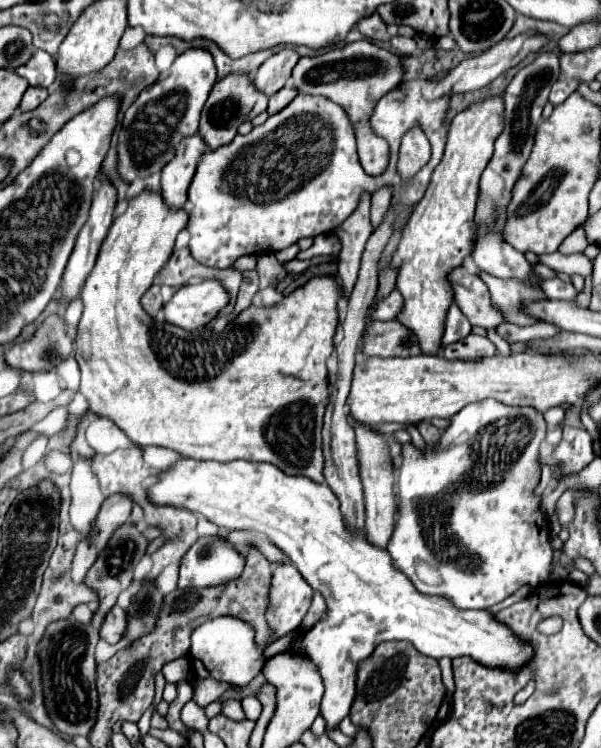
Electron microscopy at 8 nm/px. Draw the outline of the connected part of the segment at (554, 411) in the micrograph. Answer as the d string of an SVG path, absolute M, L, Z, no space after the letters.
M551 408L551 410L547 410L543 416L545 416L547 426L557 426L557 424L561 424L561 422L563 422L565 410L563 410L563 408Z

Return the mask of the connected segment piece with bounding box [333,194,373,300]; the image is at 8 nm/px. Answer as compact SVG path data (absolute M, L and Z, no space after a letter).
M365 194L361 198L361 206L343 222L339 224L333 234L339 238L341 252L337 254L337 266L339 266L339 278L343 284L343 298L349 298L349 292L355 286L361 254L365 248L367 238L373 232L371 220L369 220L369 206L371 206L371 194Z

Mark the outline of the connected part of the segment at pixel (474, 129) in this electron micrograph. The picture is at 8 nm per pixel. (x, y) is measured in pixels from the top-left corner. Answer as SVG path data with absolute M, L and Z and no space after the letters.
M491 98L483 100L479 104L471 104L467 110L459 112L451 126L449 126L449 136L445 144L445 154L439 166L435 168L431 176L431 184L417 204L415 212L409 218L409 224L403 232L403 238L393 254L393 266L399 268L397 274L397 290L405 298L403 312L399 314L399 320L419 338L423 354L437 354L441 350L441 336L443 336L443 322L447 308L453 302L453 292L449 292L447 284L447 274L455 266L463 264L463 258L471 254L473 248L473 236L475 236L475 206L477 206L477 192L479 192L479 178L493 154L493 142L503 130L503 100L501 98Z

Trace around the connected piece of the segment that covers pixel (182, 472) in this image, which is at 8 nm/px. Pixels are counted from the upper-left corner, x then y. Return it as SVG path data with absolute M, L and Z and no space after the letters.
M179 458L157 478L157 484L147 488L147 498L155 506L173 506L197 512L225 530L253 528L267 534L289 556L291 564L301 572L311 588L319 590L325 596L329 616L303 636L301 652L305 652L313 660L323 678L325 694L321 700L321 716L327 730L337 730L341 720L349 714L355 696L357 664L385 640L413 642L413 646L421 654L435 660L471 656L485 666L501 668L521 668L533 654L533 648L529 648L529 644L517 640L517 636L505 624L497 624L497 620L493 620L493 614L489 614L487 610L461 612L461 608L453 608L453 604L449 604L449 600L441 600L441 596L425 596L417 592L417 588L413 588L413 582L391 566L391 556L387 550L371 546L363 534L357 538L351 536L341 518L339 500L327 484L317 484L305 476L287 476L277 466L265 462L239 460L221 464Z

